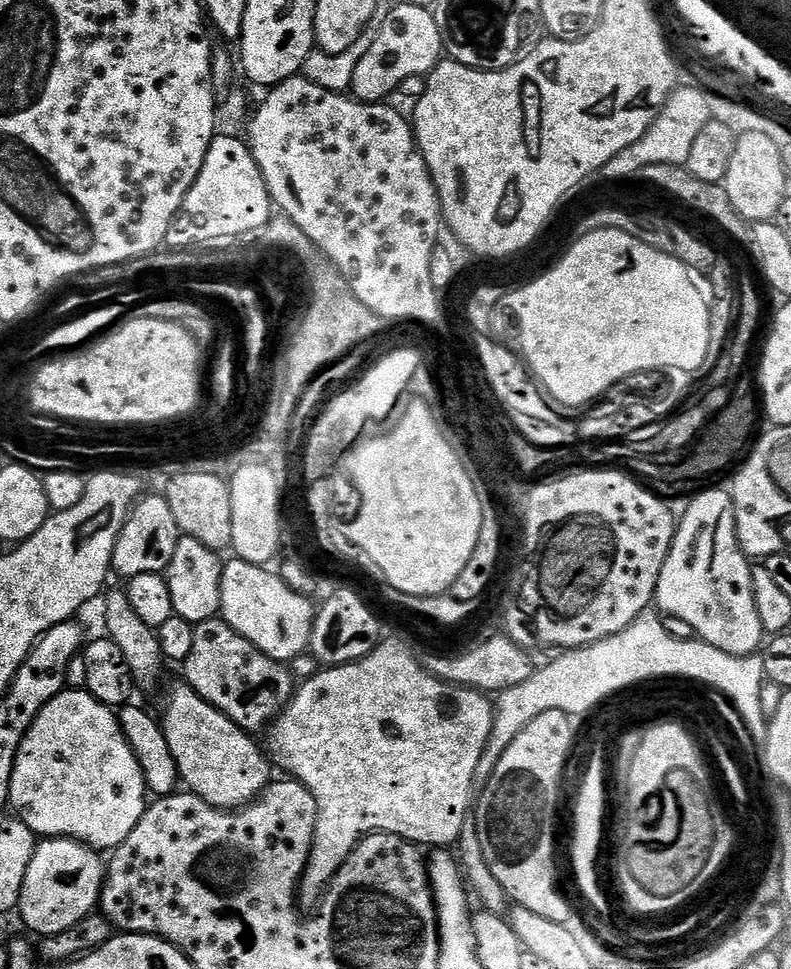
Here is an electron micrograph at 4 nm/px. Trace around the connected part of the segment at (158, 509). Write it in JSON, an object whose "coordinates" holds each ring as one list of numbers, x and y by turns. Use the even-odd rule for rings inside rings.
{"coordinates":[[163,495,148,496,137,500,128,515,128,521,122,526,118,542,114,546,112,555,112,572,115,575,131,578,138,574,164,574,170,566,170,558,174,558,174,550,178,550,178,542,181,538,181,530,178,522,174,522,174,513,170,511,170,502]]}

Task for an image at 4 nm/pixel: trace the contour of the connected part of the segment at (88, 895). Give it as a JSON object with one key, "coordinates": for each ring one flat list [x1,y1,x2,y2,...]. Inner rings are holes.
{"coordinates":[[44,838,39,841,34,850,34,858,30,858,30,870,26,870,26,878,22,882,22,894,20,895,20,907,18,916,24,919,24,924,32,932,37,932,37,937,43,938,53,936,54,934,62,934,62,930,70,930,78,922,82,922,87,916,93,915,97,911,100,902,100,892,104,889,104,873,106,871,106,860,97,849,89,848,86,844,81,844,78,840,70,840,67,838]]}

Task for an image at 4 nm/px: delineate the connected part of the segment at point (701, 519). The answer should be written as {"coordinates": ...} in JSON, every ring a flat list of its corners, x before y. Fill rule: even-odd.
{"coordinates":[[712,488,709,492,703,492,704,490,697,491,695,495,691,497,692,500,688,504,688,509,685,510,684,516,679,517,678,527,676,530,676,537,674,542,670,546,668,551,668,557,666,562,662,566,662,574,658,578,658,586,656,587,656,599,655,603,660,604,659,611,663,613,665,617,677,616,682,623,688,628,693,628,695,635,699,639,703,640,705,644,717,647,718,650,722,650,727,656,751,656,765,643,766,633,762,622,758,622,758,609,754,606,754,590,752,589,752,564,749,557,746,555,744,548,740,544,740,529,736,523,736,501,733,493,723,492,720,488]]}

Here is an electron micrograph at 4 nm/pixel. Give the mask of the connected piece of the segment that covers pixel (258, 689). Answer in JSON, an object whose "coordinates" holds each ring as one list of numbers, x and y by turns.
{"coordinates":[[223,618,195,625,194,646,182,668,188,687,245,730,271,725,284,711,294,691,294,677,289,669,242,638]]}

